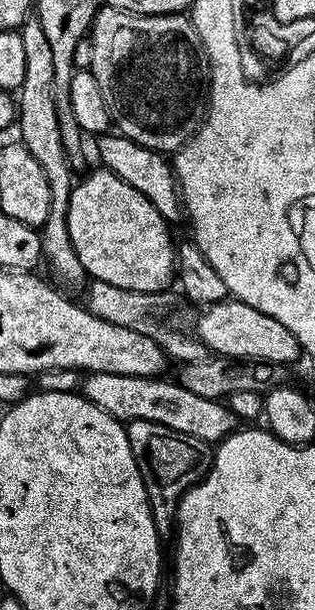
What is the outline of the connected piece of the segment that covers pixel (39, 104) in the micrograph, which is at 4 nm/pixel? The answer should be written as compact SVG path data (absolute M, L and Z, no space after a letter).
M36 18L27 19L21 29L22 39L24 41L24 55L27 61L27 69L24 72L24 82L18 91L18 119L17 127L20 126L19 139L25 144L29 153L32 154L40 166L44 169L44 176L48 178L48 190L52 190L52 206L45 224L40 229L42 238L42 255L45 263L50 263L50 268L63 280L66 284L78 284L81 280L87 279L84 266L80 262L80 258L76 258L76 250L72 246L72 238L68 234L68 222L66 215L68 214L68 202L70 201L70 190L74 187L76 180L72 175L71 162L68 159L61 138L60 126L57 118L56 106L53 98L53 80L54 80L54 60L52 50L48 39L44 35L44 30Z

